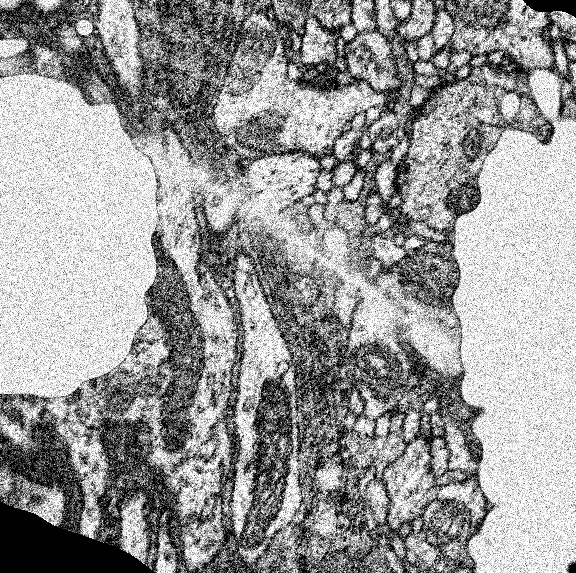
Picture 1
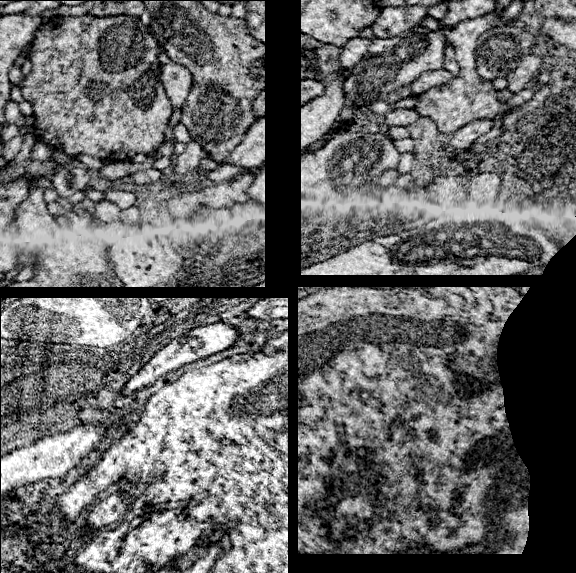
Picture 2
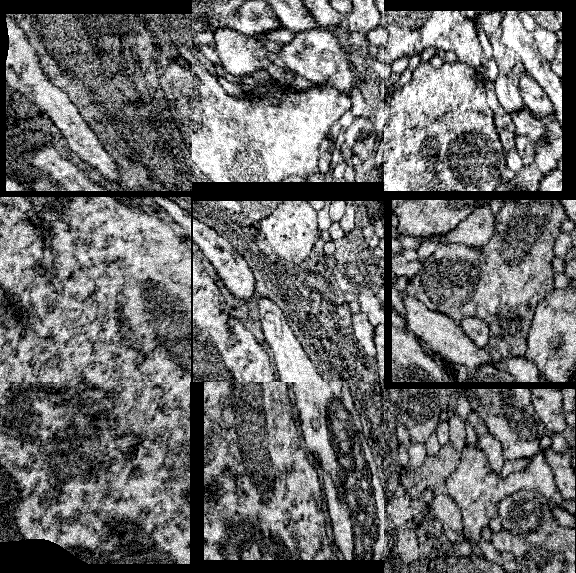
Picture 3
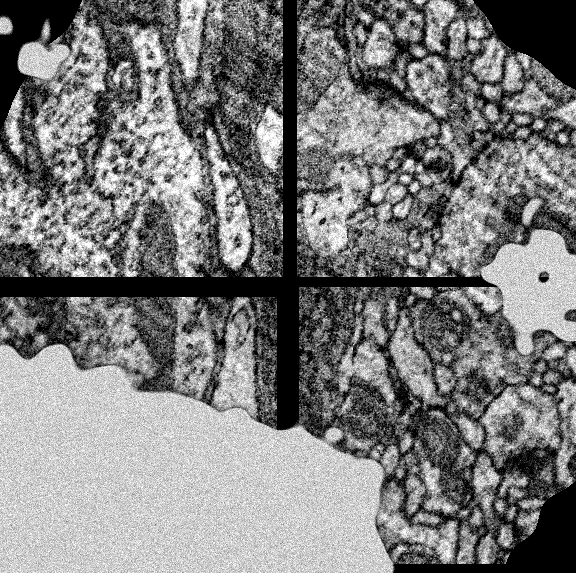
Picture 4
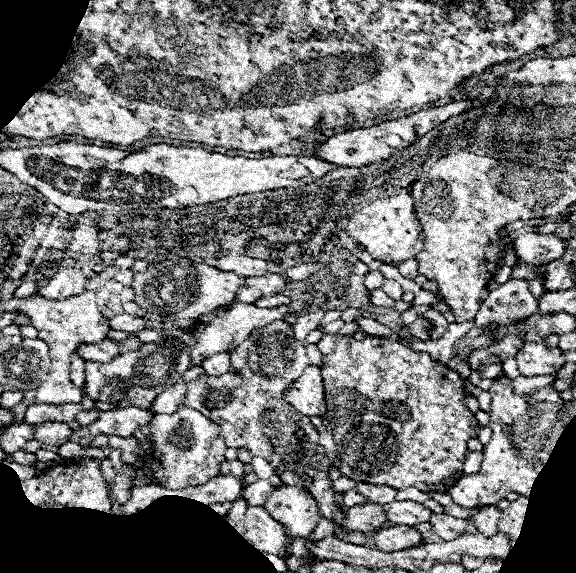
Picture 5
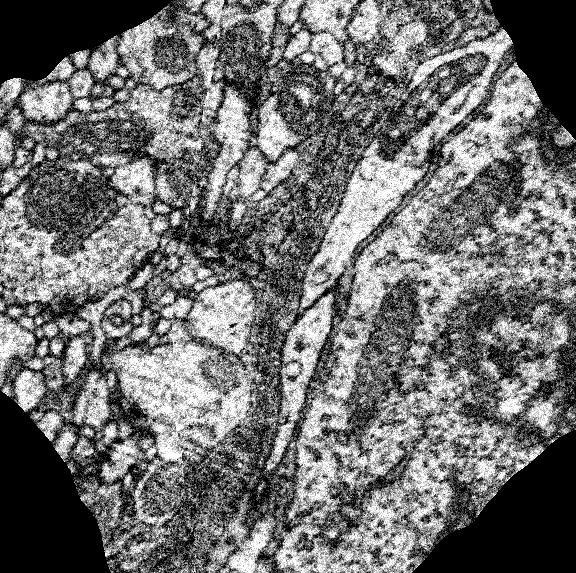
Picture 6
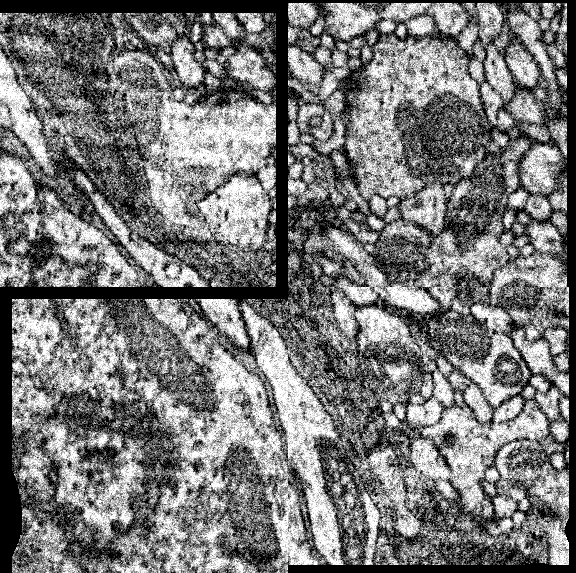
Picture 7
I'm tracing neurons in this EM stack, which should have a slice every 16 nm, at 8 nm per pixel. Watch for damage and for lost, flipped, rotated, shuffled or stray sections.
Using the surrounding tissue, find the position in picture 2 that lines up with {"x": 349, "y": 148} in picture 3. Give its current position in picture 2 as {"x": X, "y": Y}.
{"x": 74, "y": 193}

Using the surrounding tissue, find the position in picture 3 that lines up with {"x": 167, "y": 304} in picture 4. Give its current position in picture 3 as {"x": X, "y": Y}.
{"x": 200, "y": 335}

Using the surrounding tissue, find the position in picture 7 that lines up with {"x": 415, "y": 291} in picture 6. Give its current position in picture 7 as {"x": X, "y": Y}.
{"x": 204, "y": 415}

